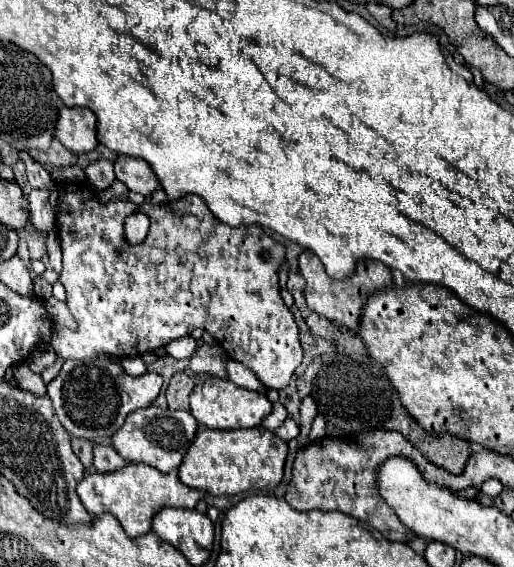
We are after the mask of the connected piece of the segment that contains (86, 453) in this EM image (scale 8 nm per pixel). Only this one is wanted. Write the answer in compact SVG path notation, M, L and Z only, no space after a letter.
M72 437L72 449L76 457L82 461L82 465L90 469L92 467L92 445L88 445L88 441L80 441L78 437Z

